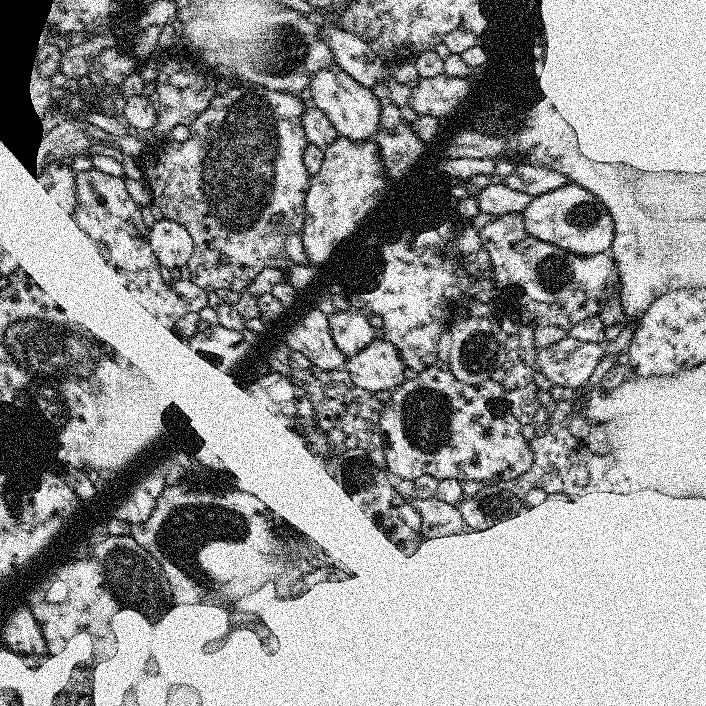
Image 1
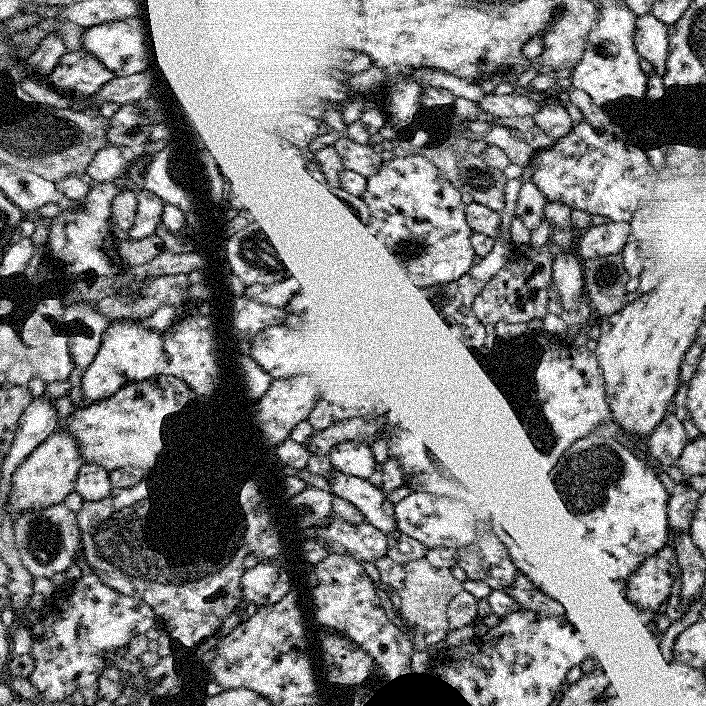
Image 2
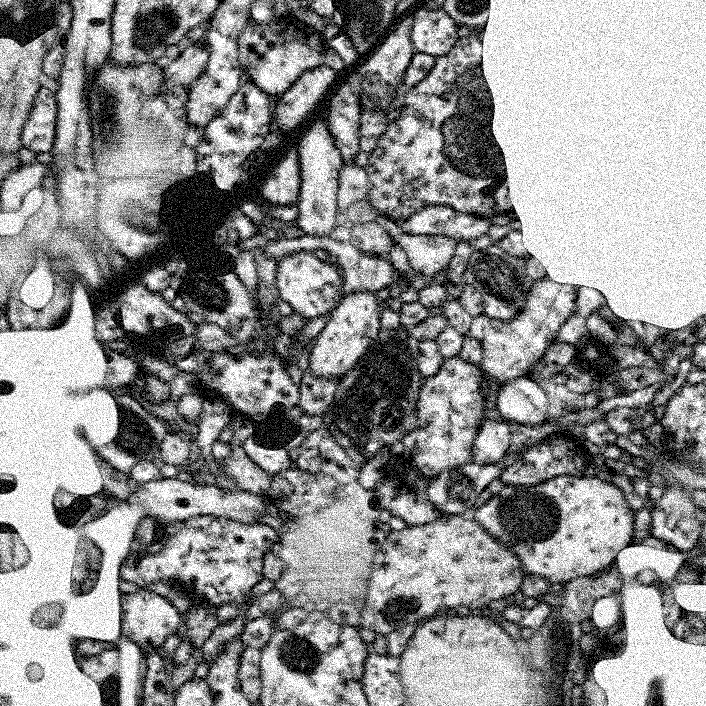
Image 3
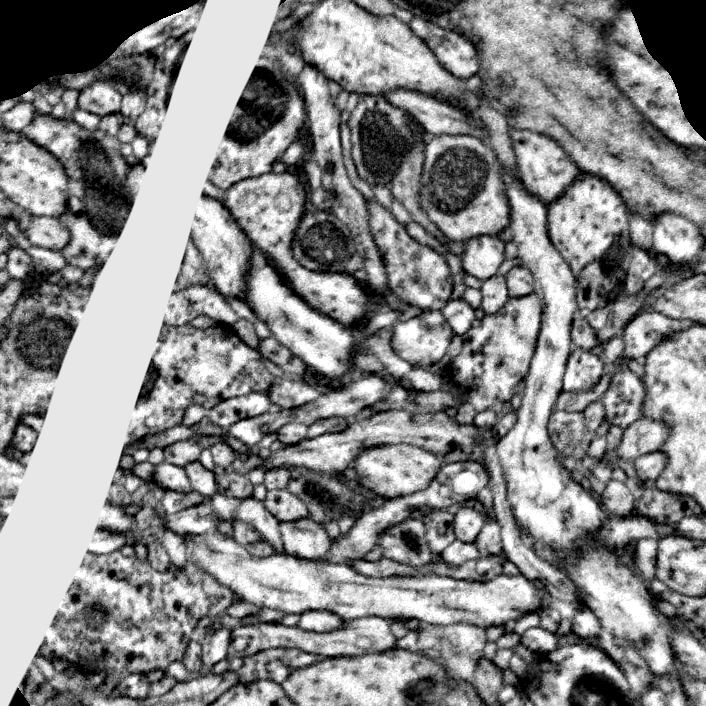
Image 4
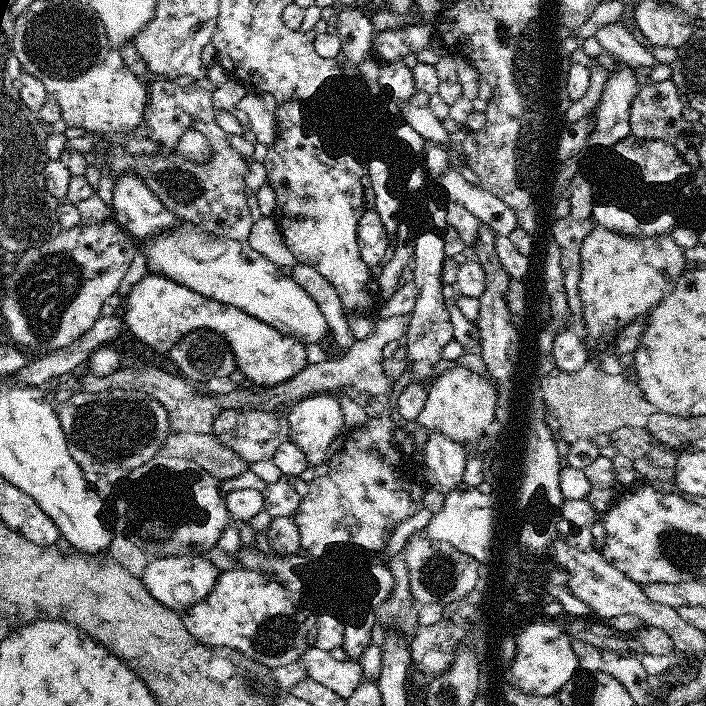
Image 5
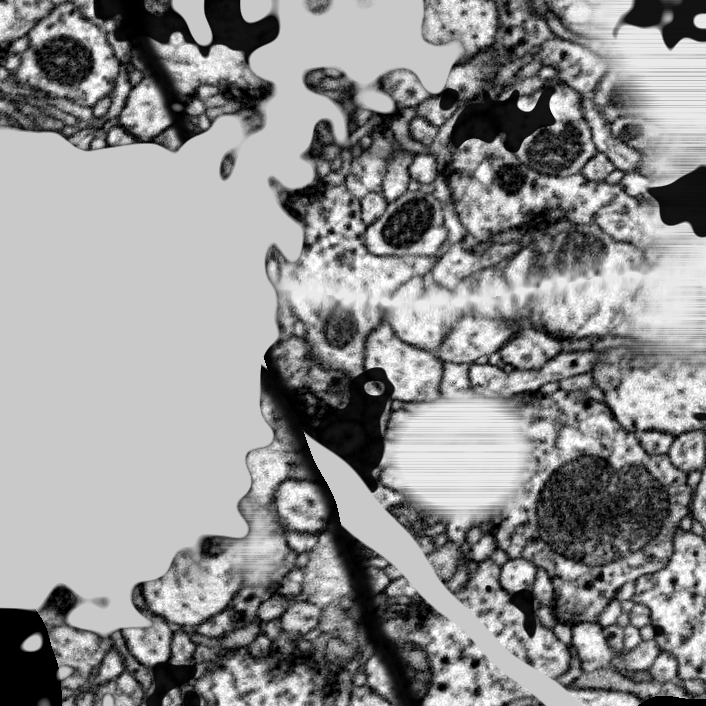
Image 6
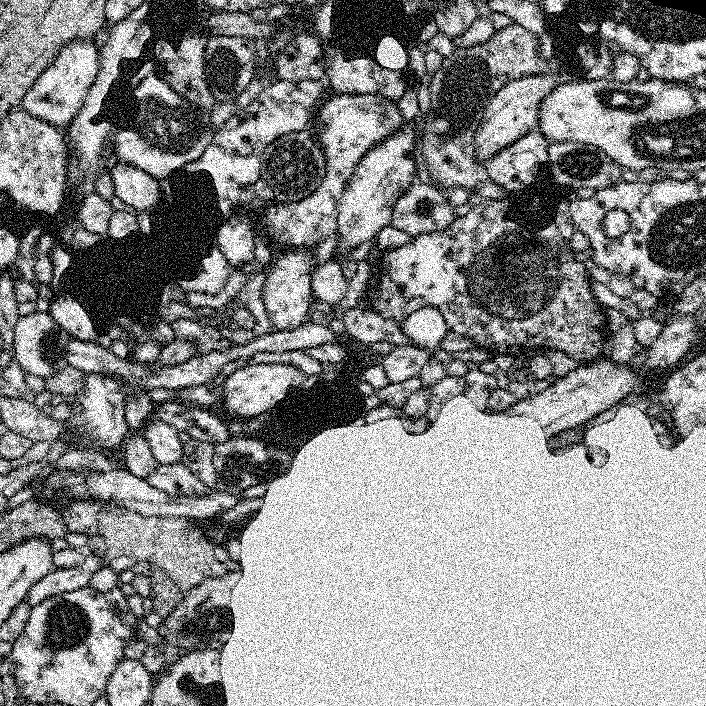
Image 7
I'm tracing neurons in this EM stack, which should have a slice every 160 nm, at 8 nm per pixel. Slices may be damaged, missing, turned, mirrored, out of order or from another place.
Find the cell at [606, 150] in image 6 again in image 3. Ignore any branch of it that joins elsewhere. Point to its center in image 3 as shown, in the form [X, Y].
[209, 94]

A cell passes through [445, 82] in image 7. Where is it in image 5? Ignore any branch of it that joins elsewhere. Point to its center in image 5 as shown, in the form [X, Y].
[211, 195]

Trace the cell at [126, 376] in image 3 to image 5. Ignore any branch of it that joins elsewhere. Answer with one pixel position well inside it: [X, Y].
[271, 621]

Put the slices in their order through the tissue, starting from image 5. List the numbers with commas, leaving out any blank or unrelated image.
5, 4, 7, 3, 6, 2, 1

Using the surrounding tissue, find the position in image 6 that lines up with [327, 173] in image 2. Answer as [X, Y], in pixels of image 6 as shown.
[397, 182]

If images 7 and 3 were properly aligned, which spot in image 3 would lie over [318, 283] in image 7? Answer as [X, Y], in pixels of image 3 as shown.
[319, 235]

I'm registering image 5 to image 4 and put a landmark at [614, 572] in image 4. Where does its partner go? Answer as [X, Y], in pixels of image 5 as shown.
[528, 582]

